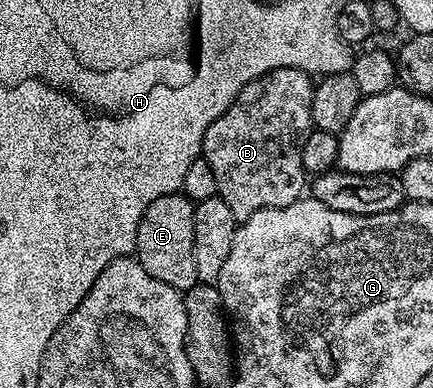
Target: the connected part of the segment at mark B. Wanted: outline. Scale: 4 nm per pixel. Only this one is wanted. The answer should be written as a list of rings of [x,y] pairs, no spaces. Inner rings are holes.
[[[272,69],[259,79],[247,83],[247,87],[239,91],[235,103],[231,103],[231,107],[207,127],[201,144],[201,156],[207,163],[211,163],[217,196],[223,199],[223,203],[227,203],[227,207],[231,207],[238,219],[255,215],[255,211],[267,207],[287,207],[287,203],[301,200],[306,192],[303,143],[313,129],[311,99],[314,84],[314,78],[301,69]]]

